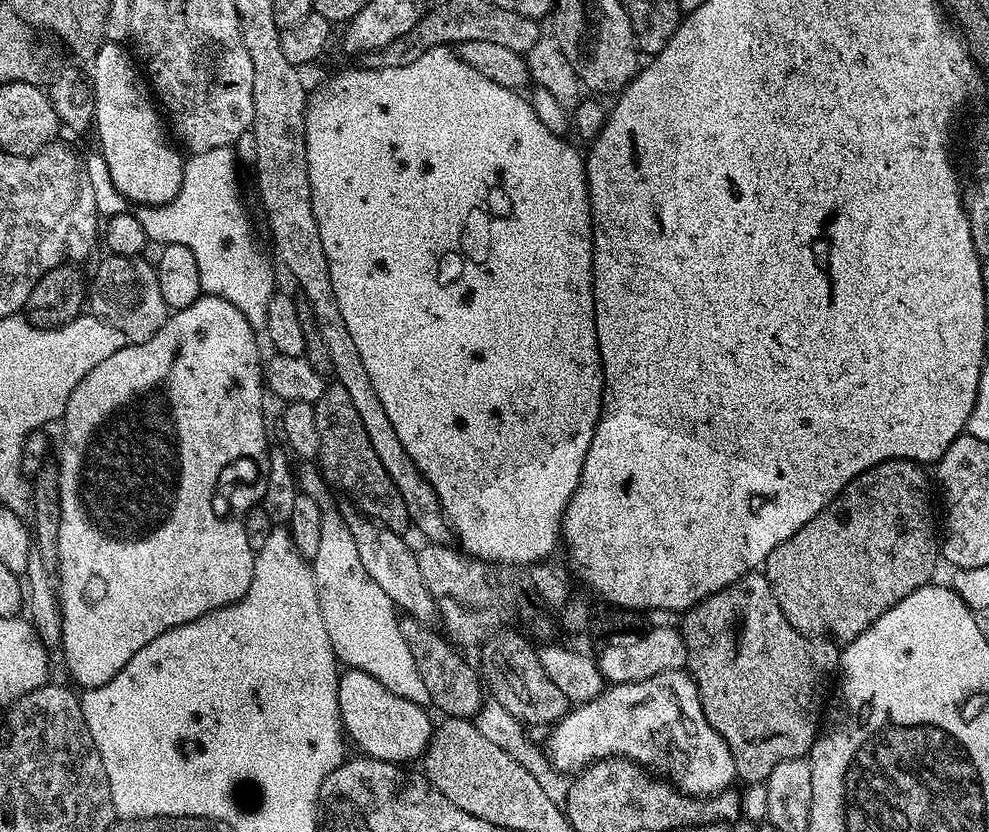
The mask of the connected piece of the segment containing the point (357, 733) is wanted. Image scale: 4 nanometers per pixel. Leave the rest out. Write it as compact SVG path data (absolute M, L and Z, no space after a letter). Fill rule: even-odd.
M348 668L339 673L340 685L336 693L338 694L338 706L340 707L340 722L347 734L347 737L356 742L360 747L359 751L366 756L373 756L376 760L389 760L392 764L401 766L407 765L407 760L419 761L423 757L424 751L428 749L428 744L432 740L434 723L427 716L425 705L415 704L406 698L398 698L398 694L390 694L378 678L370 678L357 668Z

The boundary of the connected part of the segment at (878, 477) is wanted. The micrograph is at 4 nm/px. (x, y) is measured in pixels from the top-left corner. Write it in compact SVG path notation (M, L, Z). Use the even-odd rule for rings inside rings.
M887 460L876 464L870 470L855 476L826 507L818 514L814 514L814 518L810 518L810 522L806 522L806 526L802 526L802 530L798 530L793 536L786 538L786 542L782 542L778 546L774 546L774 550L770 550L770 554L763 562L762 571L764 577L770 582L770 586L774 590L774 598L778 598L778 606L782 606L782 614L786 614L790 626L797 628L803 636L827 638L840 646L849 644L878 618L882 618L882 614L886 614L886 610L890 610L898 602L902 602L902 598L914 594L914 590L924 587L935 577L932 575L936 572L936 560L938 562L938 520L937 517L936 520L932 517L932 504L928 501L928 476L924 472L927 471L913 460Z

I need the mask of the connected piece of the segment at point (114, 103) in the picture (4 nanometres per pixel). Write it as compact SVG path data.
M105 42L90 60L92 114L100 152L113 186L126 199L133 200L136 206L169 204L182 184L185 157L180 156L181 149L170 139L145 73L138 67L133 53L125 48Z

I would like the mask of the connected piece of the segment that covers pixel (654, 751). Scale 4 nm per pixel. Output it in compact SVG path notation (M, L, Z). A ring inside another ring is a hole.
M681 670L678 672L663 672L654 678L646 678L639 682L630 682L629 684L614 684L605 687L600 696L585 704L573 707L567 716L563 716L560 720L555 721L552 733L548 736L548 746L546 745L546 755L551 761L553 767L560 774L572 774L577 770L583 769L585 766L595 764L597 760L606 760L609 758L623 758L625 760L635 760L637 764L645 769L652 770L652 767L657 764L660 768L665 768L669 772L671 783L679 788L686 796L695 796L697 798L707 798L717 796L720 792L729 791L733 787L732 783L737 783L736 767L734 766L734 758L730 754L730 746L726 743L719 734L714 730L714 726L710 726L710 722L706 718L706 714L702 710L702 702L700 695L696 689L696 682L692 679L687 671Z

